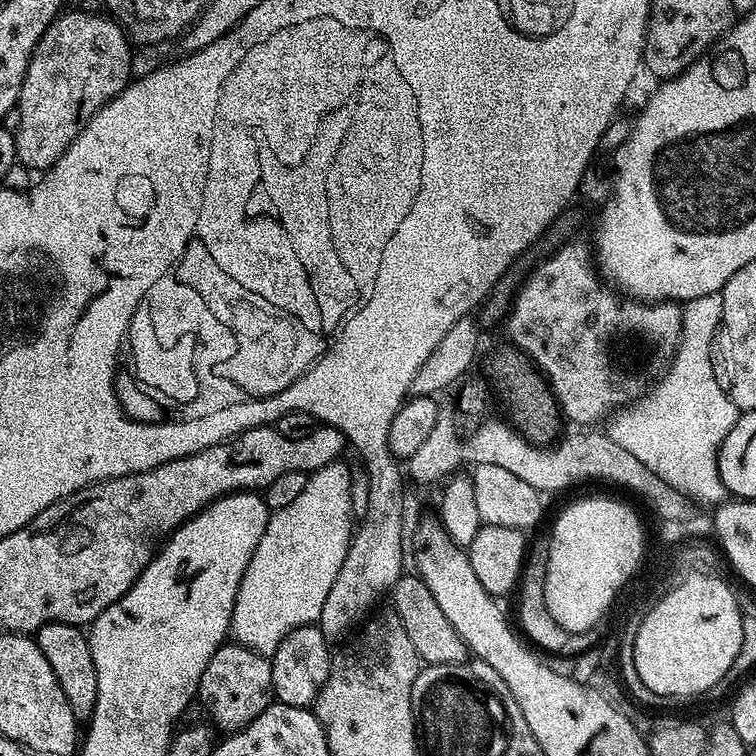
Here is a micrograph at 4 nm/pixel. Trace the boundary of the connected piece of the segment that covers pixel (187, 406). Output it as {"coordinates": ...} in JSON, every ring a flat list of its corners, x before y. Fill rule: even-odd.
{"coordinates":[[188,248,182,254,175,253,171,262,166,262,165,268,156,275,156,281,148,284,149,289,140,292,140,300,134,301,131,315,126,317,124,330,118,333,118,342,116,343,116,356,113,357,115,362,115,374,111,381,111,396,116,399,116,409,118,410,118,418,128,420,134,426,144,429,152,428,172,428,175,424,193,423,195,420,207,419,208,416,215,415,216,412,227,411,228,408,236,407,237,404,255,403,256,400,268,400,272,396,278,395,275,392,251,392,248,390,244,380,240,380,237,376,228,371,230,364,229,357,214,357,216,360,217,372,212,372,212,368,208,368,208,376,204,376,204,380,200,380,200,388,196,388,196,396,188,396,188,400,176,400,176,396,168,396,168,392,164,392,164,388,152,388,152,384,148,384,148,380,144,380,144,376,140,376,140,372,136,372,136,356,140,356,140,352,132,352,132,324,136,324,136,312,140,312,140,308,144,308,144,300,148,299,152,287,159,287,160,279,163,275,171,275,176,272,176,268,180,268,180,264,185,264,188,260],[128,380,142,396,146,396,146,400,150,400,154,404,156,410,156,418,136,418,134,414,128,412,124,400,122,400,122,392,120,392,120,382]]}

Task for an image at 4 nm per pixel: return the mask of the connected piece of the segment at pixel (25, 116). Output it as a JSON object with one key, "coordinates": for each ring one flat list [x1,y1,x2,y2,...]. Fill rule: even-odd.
{"coordinates":[[61,11,36,43,22,82,16,159,28,168,53,168,80,129,129,84,132,76,134,48,124,29,107,14,68,11]]}

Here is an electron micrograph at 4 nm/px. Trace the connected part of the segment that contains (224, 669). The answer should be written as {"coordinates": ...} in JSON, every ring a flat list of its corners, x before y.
{"coordinates":[[224,643,214,654,214,658,206,662,206,670,202,670,198,700,199,703,204,703,204,708,208,711,207,719,217,729,220,727,221,733,240,731,273,703,271,659,241,644]]}

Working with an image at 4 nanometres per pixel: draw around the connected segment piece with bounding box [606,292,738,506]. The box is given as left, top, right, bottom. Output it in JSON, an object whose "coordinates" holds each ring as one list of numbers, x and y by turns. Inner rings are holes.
{"coordinates":[[720,293,702,294,682,308,682,334,676,357,667,372,656,381,647,396,617,408,607,421,606,435,622,450,634,454,662,482,678,490,689,501,719,506,729,499,716,465,720,447,736,424,738,409,731,395,720,385,712,365,712,343,717,343,722,328]]}

